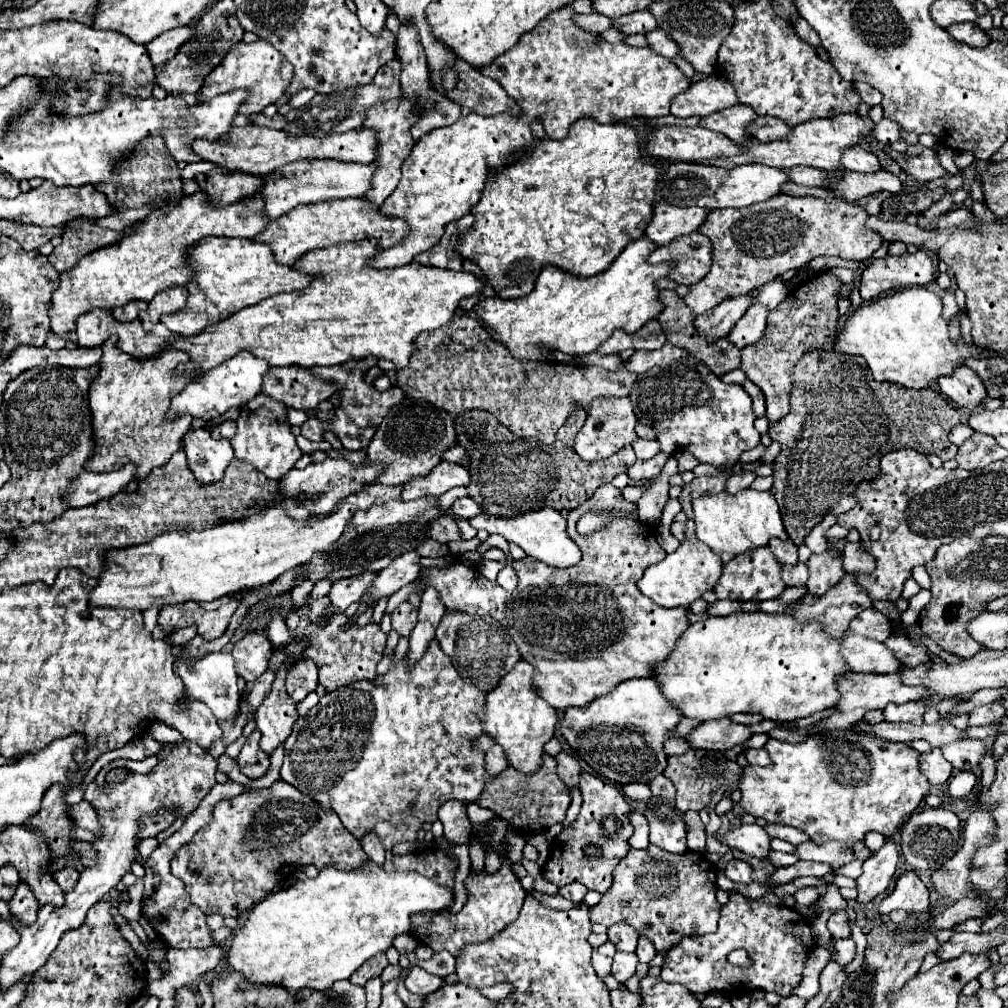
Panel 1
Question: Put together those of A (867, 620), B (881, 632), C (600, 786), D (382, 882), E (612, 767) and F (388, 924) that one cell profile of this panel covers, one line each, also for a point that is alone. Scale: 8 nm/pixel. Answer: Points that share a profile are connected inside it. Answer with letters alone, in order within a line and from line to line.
A B
C
D F
E

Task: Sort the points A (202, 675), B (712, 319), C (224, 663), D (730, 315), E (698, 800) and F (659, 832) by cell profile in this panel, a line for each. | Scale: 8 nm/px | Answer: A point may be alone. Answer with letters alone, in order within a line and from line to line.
A C
B D
E
F

